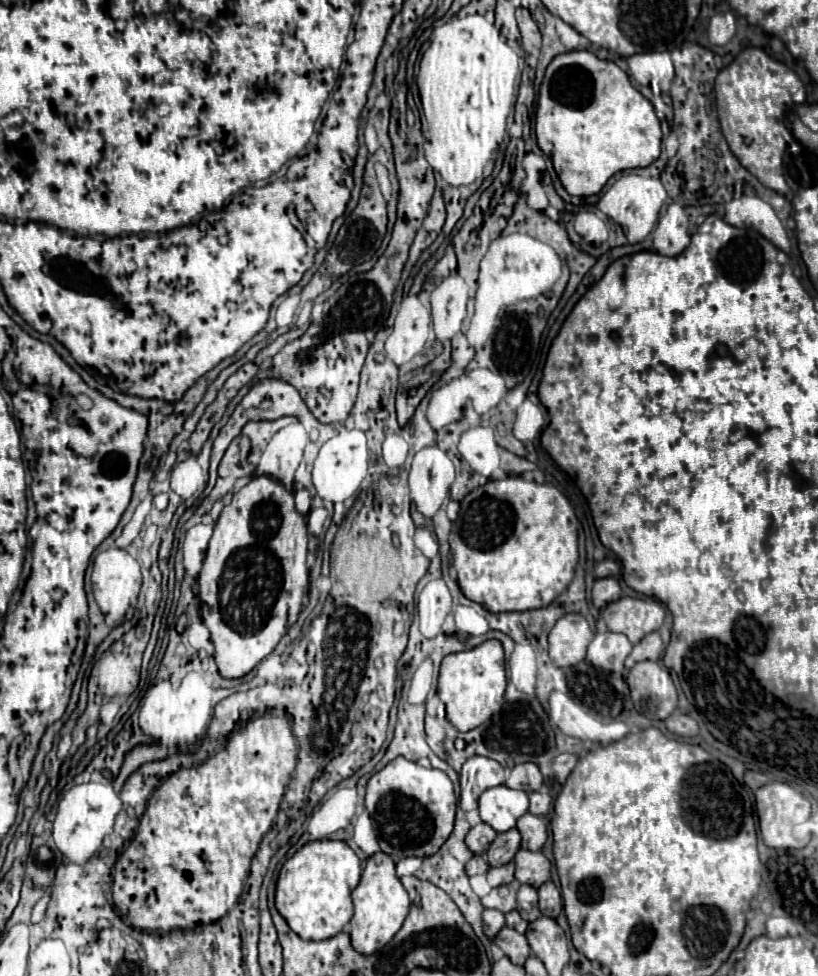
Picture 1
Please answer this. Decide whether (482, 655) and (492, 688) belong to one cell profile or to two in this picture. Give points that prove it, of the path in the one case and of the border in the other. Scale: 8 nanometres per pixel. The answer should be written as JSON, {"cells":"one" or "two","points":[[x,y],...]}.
{"cells":"one","points":[[487,678]]}

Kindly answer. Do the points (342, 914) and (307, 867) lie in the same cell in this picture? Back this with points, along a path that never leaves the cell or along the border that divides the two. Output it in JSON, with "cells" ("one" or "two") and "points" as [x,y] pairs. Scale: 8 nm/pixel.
{"cells":"one","points":[[349,911]]}

